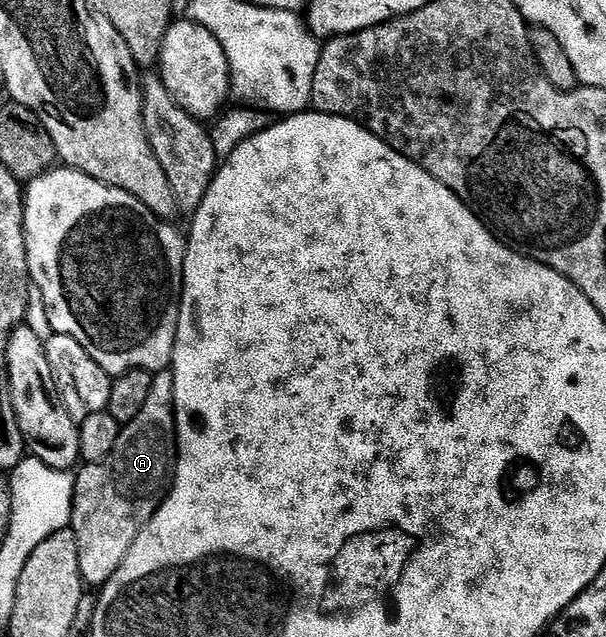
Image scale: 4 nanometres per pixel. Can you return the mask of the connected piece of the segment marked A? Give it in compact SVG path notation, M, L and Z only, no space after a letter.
M153 389L138 417L134 417L134 421L121 430L120 441L111 455L100 463L81 466L76 475L70 529L76 534L78 565L89 588L111 584L114 573L122 565L126 553L130 553L138 533L152 520L170 486L176 458L176 417L169 399L167 390Z

